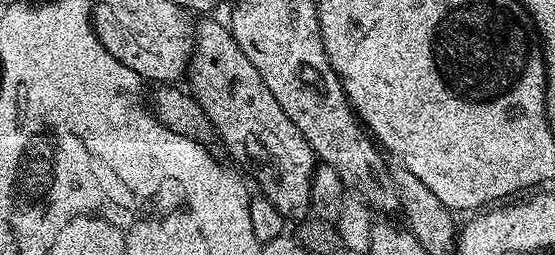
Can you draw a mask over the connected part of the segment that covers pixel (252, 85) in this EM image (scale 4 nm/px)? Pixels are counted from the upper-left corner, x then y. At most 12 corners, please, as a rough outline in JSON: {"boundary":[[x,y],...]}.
{"boundary":[[226,23],[194,25],[189,91],[284,221],[315,151]]}

